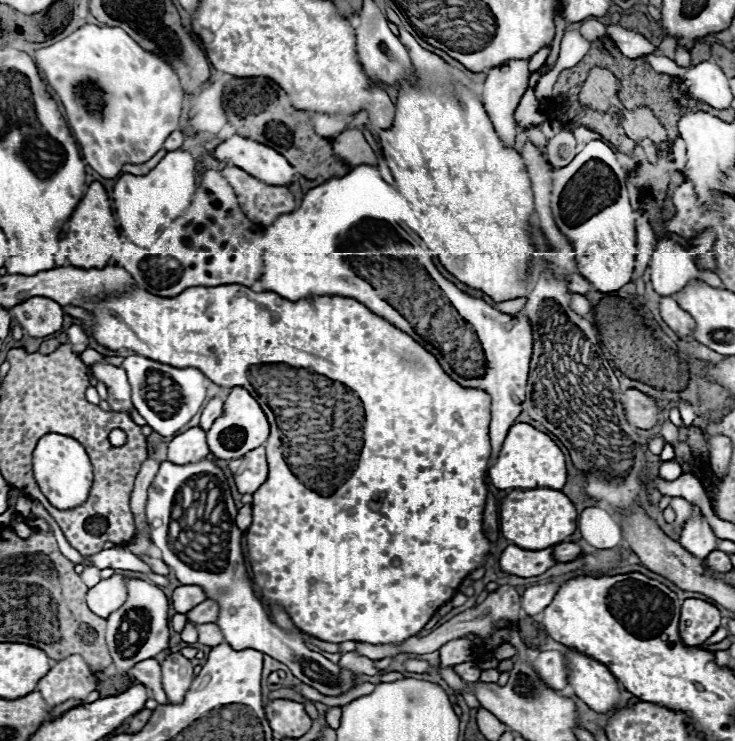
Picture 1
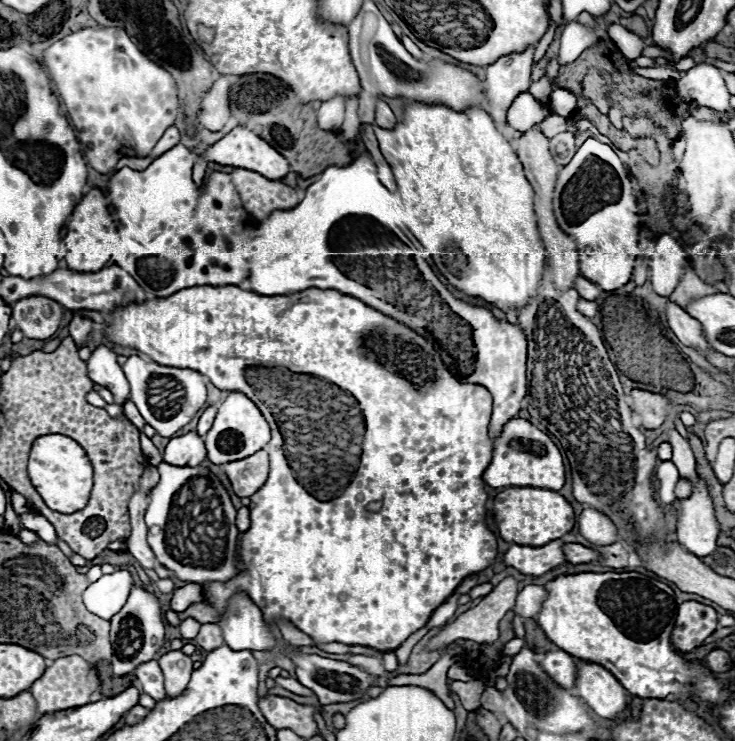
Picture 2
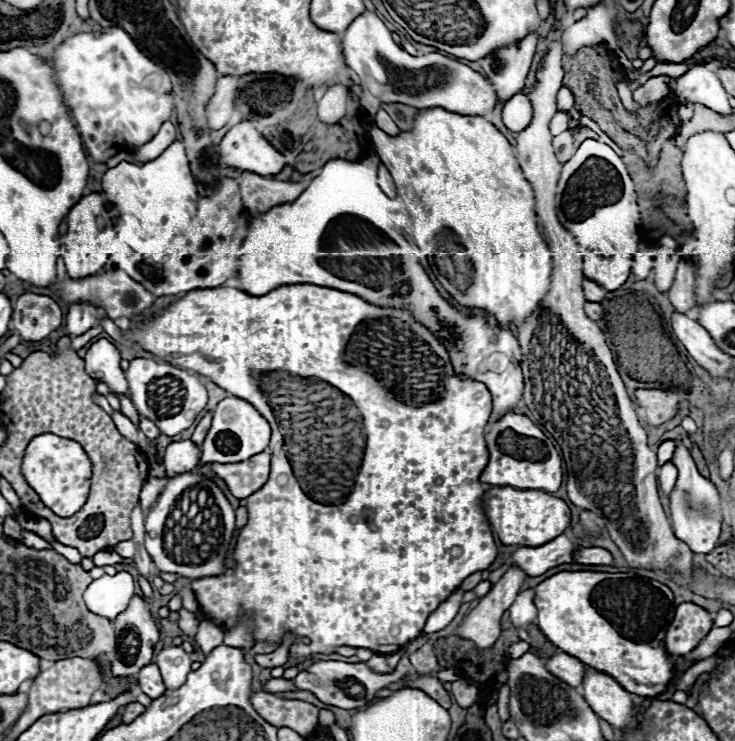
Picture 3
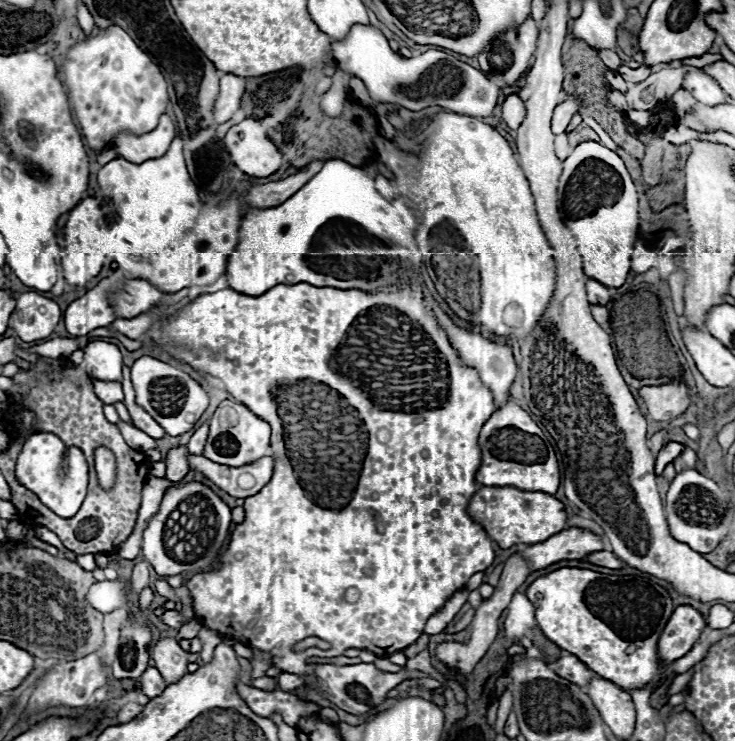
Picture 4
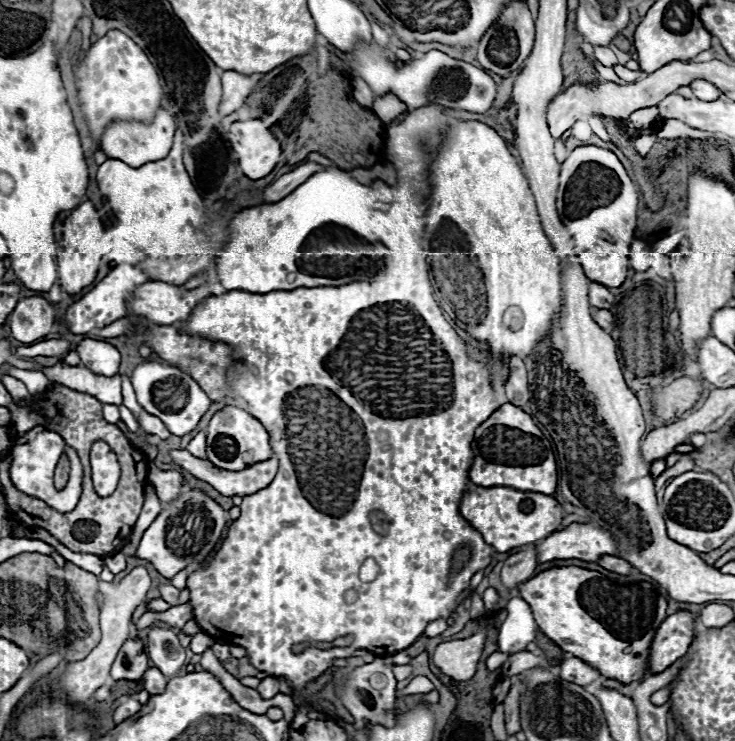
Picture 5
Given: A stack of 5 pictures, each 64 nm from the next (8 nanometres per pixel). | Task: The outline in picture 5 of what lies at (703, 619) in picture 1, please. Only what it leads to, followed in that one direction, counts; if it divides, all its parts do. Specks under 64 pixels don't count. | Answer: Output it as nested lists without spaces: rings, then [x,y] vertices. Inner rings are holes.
[[[678,610],[664,620],[650,646],[650,674],[666,670],[672,662],[688,652],[696,634],[694,620],[696,616],[688,610]]]

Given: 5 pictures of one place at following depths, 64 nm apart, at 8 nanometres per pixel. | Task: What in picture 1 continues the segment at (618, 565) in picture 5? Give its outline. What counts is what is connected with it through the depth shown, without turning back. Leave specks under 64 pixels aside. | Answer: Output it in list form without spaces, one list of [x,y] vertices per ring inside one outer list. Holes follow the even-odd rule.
[[[562,542],[558,546],[554,546],[552,550],[552,556],[556,562],[570,562],[574,558],[580,558],[582,554],[582,548],[578,544],[570,544],[570,542]]]

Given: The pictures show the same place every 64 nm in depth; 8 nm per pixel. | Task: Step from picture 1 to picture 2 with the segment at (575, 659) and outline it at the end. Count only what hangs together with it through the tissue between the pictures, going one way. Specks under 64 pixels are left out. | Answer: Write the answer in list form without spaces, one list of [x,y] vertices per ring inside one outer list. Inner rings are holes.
[[[576,658],[576,684],[578,696],[602,718],[620,718],[626,712],[624,686],[600,664]]]

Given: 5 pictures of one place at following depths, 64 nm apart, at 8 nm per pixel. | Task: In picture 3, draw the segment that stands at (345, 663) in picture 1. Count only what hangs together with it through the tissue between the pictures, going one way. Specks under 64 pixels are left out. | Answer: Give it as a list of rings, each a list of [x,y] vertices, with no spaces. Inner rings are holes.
[[[374,654],[370,660],[366,660],[366,664],[368,664],[374,672],[380,672],[380,674],[388,674],[388,672],[390,672],[390,668],[388,668],[388,664],[386,664],[386,658],[380,656],[380,654]]]

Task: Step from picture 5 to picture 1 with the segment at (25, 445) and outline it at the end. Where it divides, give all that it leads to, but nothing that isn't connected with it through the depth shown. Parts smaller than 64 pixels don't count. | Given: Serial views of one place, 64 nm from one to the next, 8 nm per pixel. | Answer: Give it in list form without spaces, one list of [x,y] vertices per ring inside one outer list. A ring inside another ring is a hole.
[[[48,434],[40,438],[34,450],[32,468],[40,490],[46,494],[52,506],[68,510],[84,504],[84,500],[88,498],[88,492],[92,488],[92,464],[86,450],[74,438],[64,434]]]

